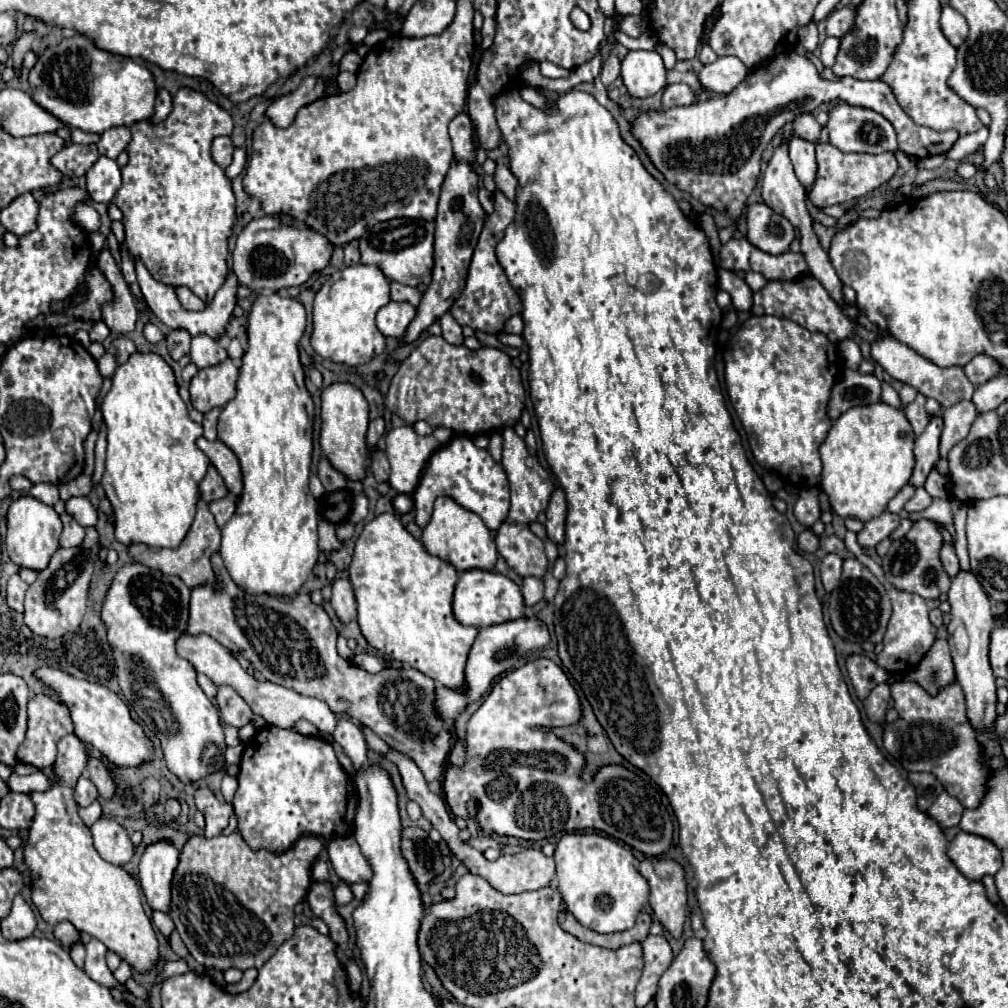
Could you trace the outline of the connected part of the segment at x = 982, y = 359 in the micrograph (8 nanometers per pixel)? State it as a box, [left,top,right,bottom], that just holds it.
[964,353,1002,385]

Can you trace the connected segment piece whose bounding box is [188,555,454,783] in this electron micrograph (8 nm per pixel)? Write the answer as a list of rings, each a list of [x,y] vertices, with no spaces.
[[[220,555],[212,557],[212,567],[218,579],[218,587],[194,587],[192,589],[190,621],[188,621],[190,635],[206,633],[212,639],[220,641],[234,655],[246,657],[254,665],[254,669],[260,671],[264,679],[290,687],[302,695],[322,699],[330,705],[334,713],[340,713],[340,715],[348,713],[354,721],[364,723],[370,729],[374,729],[374,733],[380,735],[388,745],[392,745],[392,749],[408,755],[422,769],[428,783],[442,779],[446,759],[450,755],[450,749],[454,747],[454,735],[452,731],[446,729],[446,721],[436,711],[436,685],[430,677],[426,677],[424,673],[412,667],[406,667],[406,669],[404,667],[398,667],[398,669],[384,667],[380,673],[368,673],[360,669],[352,661],[338,655],[336,627],[332,625],[324,607],[316,605],[310,599],[310,595],[298,593],[296,597],[288,601],[278,599],[276,595],[248,595],[240,585],[232,581]]]

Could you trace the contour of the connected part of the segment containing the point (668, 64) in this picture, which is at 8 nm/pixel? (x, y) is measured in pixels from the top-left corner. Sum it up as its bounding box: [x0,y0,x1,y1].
[655,43,676,70]

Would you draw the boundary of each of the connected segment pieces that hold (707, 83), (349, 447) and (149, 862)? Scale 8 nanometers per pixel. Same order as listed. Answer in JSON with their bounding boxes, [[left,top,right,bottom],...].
[[698,57,752,93],[320,383,368,481],[140,839,178,911]]

